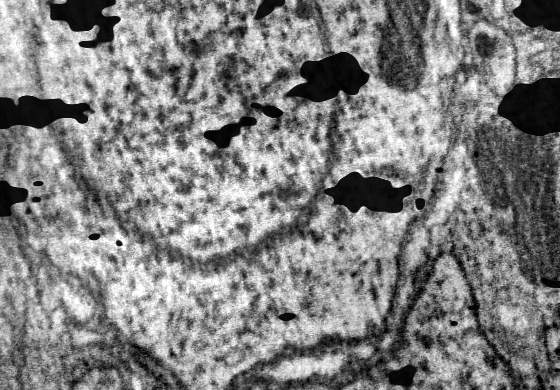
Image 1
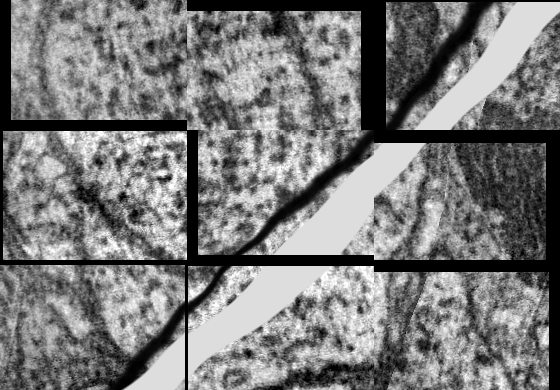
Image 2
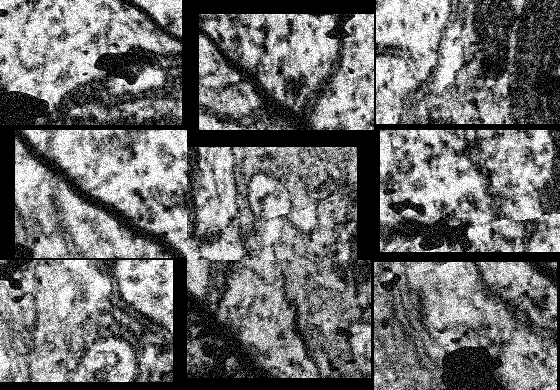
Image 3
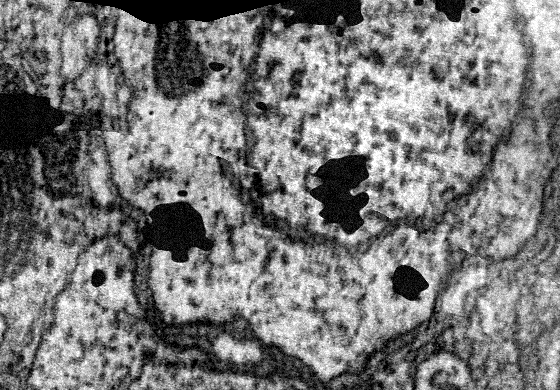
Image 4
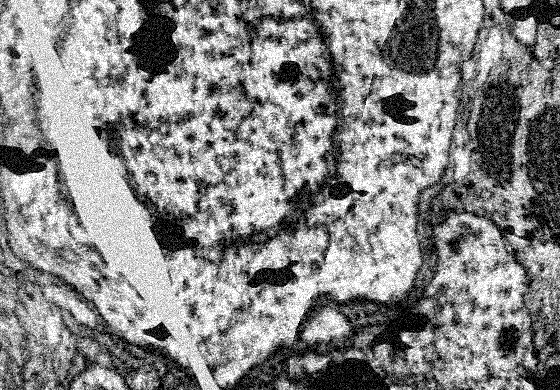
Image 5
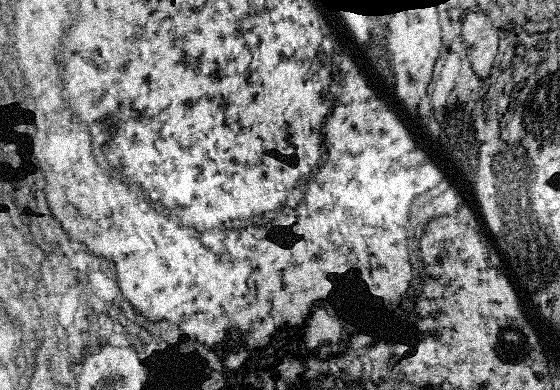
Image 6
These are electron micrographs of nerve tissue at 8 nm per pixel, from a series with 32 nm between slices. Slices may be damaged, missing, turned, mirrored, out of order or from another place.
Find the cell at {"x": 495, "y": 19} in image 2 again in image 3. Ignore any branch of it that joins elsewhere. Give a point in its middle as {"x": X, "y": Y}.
{"x": 267, "y": 197}

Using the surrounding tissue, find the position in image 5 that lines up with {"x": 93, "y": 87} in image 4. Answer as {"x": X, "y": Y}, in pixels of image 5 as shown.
{"x": 502, "y": 62}

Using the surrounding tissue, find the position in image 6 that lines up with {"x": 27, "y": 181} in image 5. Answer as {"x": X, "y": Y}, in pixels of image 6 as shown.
{"x": 61, "y": 152}

